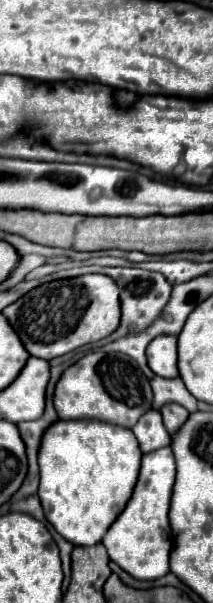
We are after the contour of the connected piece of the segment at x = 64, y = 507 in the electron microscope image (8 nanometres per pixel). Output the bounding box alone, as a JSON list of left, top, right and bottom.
[38,420,142,546]

